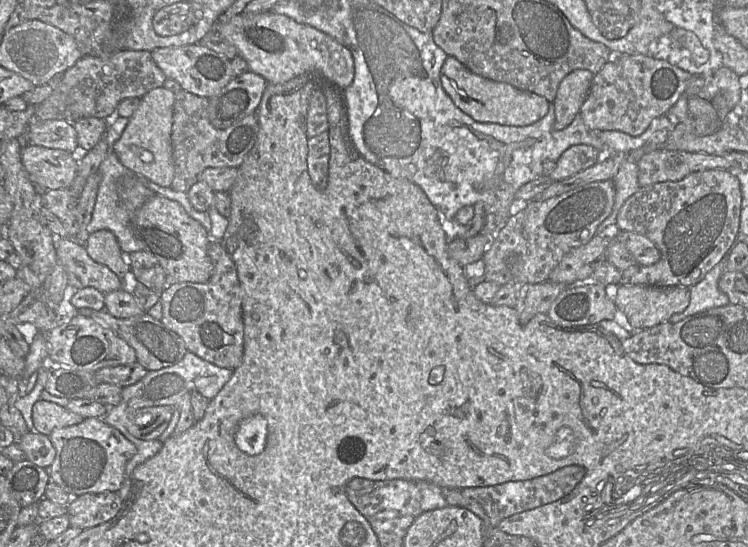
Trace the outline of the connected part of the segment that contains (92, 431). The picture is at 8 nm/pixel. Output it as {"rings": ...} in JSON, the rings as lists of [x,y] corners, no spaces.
{"rings":[[[85,418],[79,424],[56,428],[49,438],[56,451],[53,463],[46,468],[50,481],[71,497],[119,491],[124,482],[126,464],[137,452],[132,442],[102,418]]]}

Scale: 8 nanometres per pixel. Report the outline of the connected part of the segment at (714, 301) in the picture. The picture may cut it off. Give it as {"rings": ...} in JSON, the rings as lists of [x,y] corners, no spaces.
{"rings":[[[729,253],[707,273],[703,280],[689,288],[689,305],[683,312],[672,315],[668,322],[677,323],[689,316],[730,304],[728,297],[718,287],[720,277],[727,271],[728,256]]]}

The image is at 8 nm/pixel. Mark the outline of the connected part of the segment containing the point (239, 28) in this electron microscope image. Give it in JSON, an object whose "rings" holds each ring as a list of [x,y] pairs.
{"rings":[[[272,11],[235,16],[225,23],[217,23],[216,31],[236,48],[250,71],[262,76],[268,83],[285,83],[298,76],[315,74],[344,90],[354,79],[354,59],[348,48],[324,32],[287,16]]]}

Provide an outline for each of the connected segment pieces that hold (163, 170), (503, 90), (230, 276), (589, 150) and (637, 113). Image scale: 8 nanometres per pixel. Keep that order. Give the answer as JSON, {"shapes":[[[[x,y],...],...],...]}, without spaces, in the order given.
{"shapes":[[[[165,87],[155,88],[141,99],[136,111],[129,117],[121,137],[115,142],[113,152],[120,162],[134,173],[162,187],[170,187],[174,179],[172,150],[172,124],[175,93]]],[[[448,56],[443,63],[440,81],[454,104],[477,122],[528,126],[542,119],[549,110],[550,103],[543,96],[521,91],[509,84],[495,82],[477,75],[453,56]]],[[[210,240],[207,253],[213,264],[213,271],[206,283],[176,282],[159,292],[163,315],[161,321],[170,330],[178,334],[189,352],[221,368],[235,370],[243,360],[244,323],[242,318],[242,287],[237,268],[222,245],[221,241]]],[[[573,145],[559,157],[548,177],[553,182],[561,181],[595,165],[602,157],[603,153],[590,145]]],[[[642,54],[623,55],[607,62],[595,74],[579,115],[591,130],[616,130],[639,136],[653,119],[664,115],[679,100],[690,82],[698,76],[667,60]]]]}

